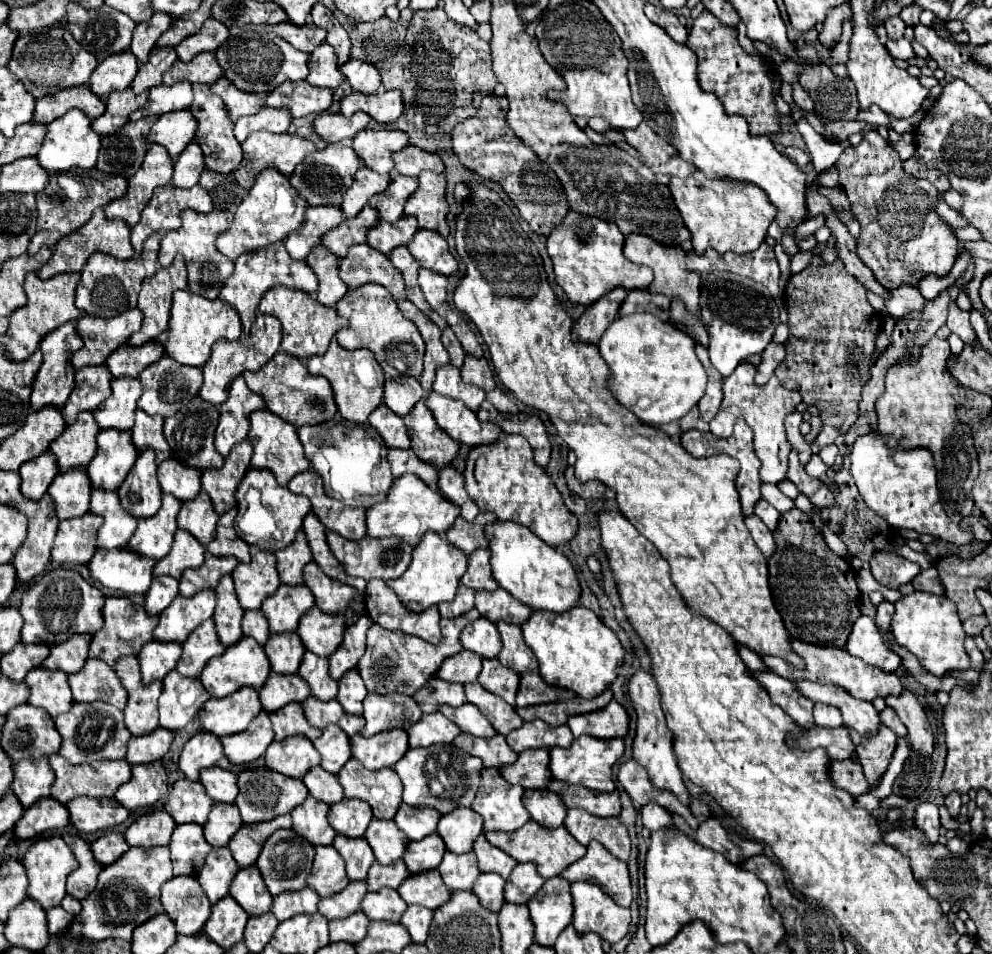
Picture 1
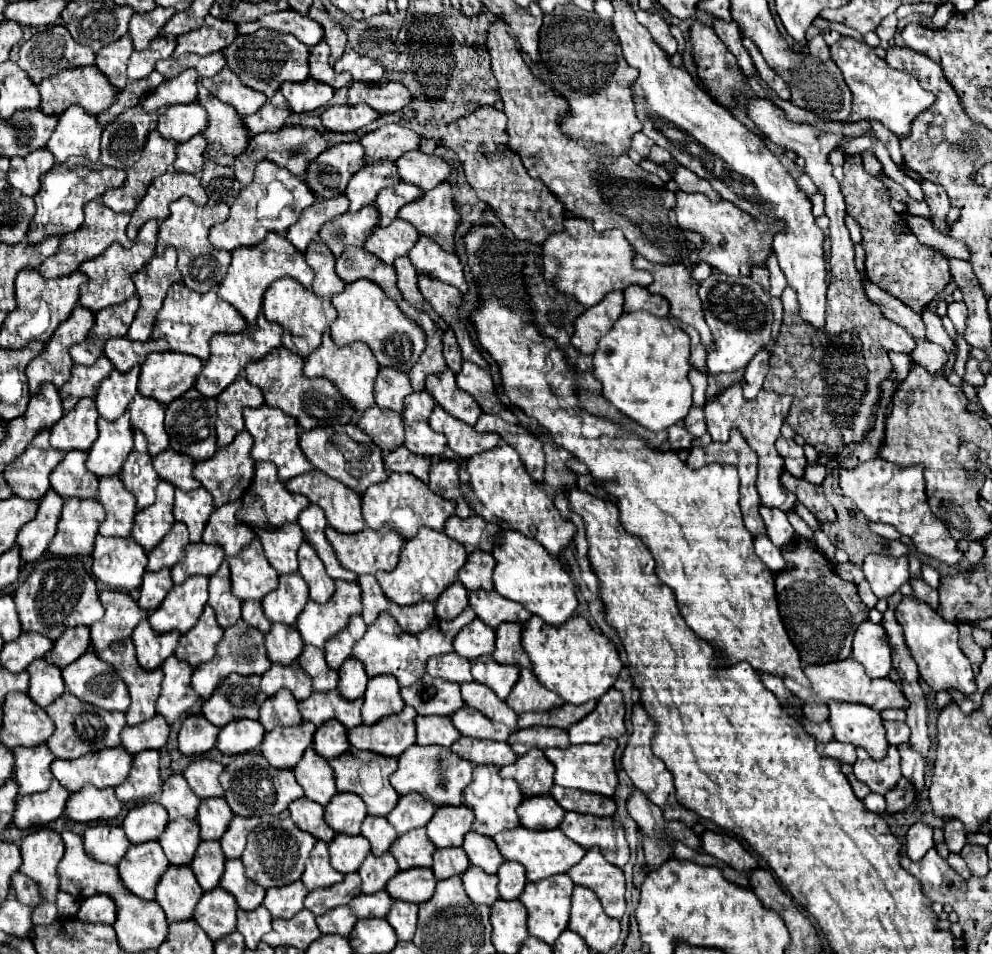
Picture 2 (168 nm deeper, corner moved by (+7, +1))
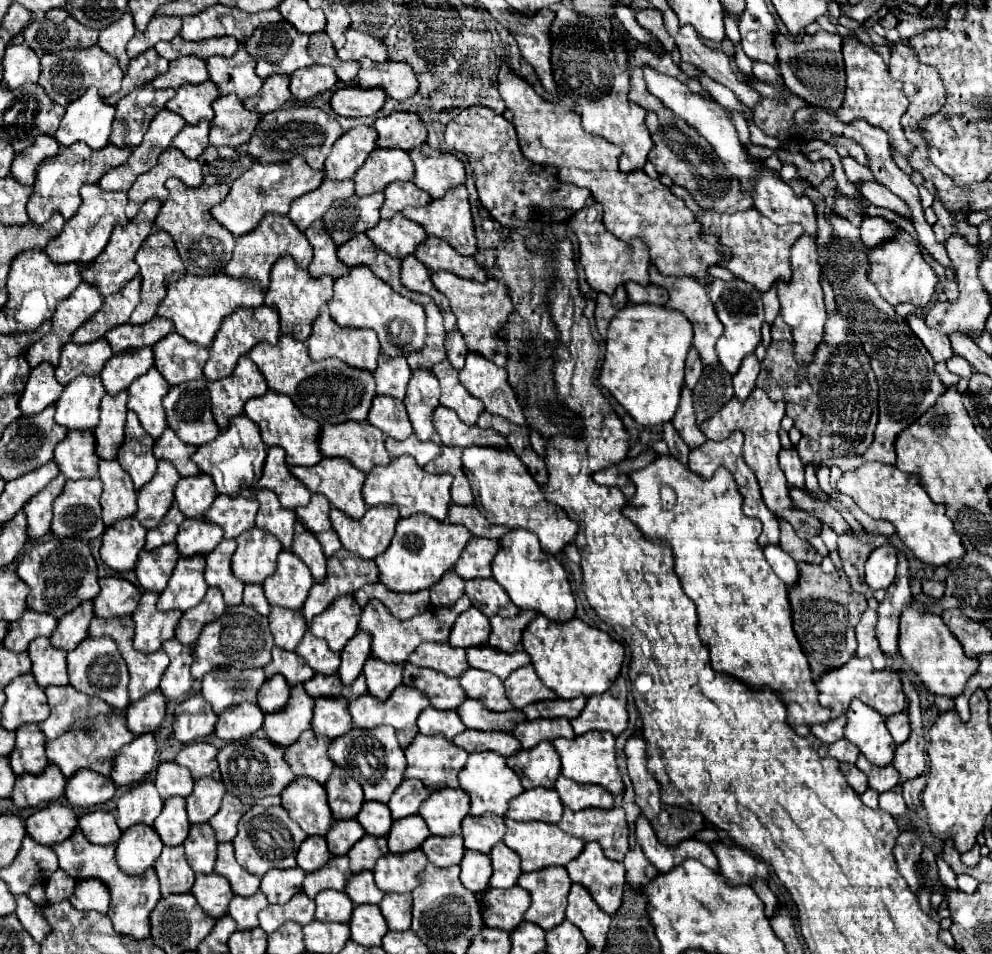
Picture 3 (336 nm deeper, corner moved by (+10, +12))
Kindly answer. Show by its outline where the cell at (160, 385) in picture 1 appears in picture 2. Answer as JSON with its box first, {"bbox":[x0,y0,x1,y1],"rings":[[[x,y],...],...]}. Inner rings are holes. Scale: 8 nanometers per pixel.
{"bbox":[139,352,203,406],"rings":[[[177,352],[151,354],[141,364],[139,394],[167,406],[193,388],[201,366],[203,362],[195,356],[183,356]]]}

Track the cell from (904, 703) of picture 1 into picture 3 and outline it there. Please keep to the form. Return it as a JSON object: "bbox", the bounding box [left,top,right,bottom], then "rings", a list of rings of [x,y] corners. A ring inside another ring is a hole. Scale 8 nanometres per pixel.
{"bbox":[902,775,926,811],"rings":[[[926,775],[916,777],[916,779],[912,779],[912,781],[906,781],[906,783],[902,785],[902,795],[904,795],[904,799],[906,799],[908,809],[916,811],[916,809],[920,809],[920,807],[922,807],[920,793],[922,793],[924,785],[926,785]]]}

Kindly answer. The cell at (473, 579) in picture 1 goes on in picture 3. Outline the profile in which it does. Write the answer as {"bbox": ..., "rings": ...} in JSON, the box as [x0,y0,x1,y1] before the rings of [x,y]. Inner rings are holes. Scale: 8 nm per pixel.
{"bbox":[454,537,500,579],"rings":[[[472,537],[468,541],[464,553],[460,555],[460,561],[456,563],[454,571],[462,579],[478,579],[478,577],[492,577],[492,559],[496,557],[500,549],[500,541],[484,539],[484,537]]]}

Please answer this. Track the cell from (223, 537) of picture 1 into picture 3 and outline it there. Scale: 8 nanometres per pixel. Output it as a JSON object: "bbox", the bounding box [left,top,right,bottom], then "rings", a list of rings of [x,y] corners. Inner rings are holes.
{"bbox":[206,489,258,539],"rings":[[[246,489],[238,497],[218,495],[206,513],[206,519],[220,525],[226,539],[236,539],[240,533],[254,527],[254,517],[258,513],[256,493]]]}

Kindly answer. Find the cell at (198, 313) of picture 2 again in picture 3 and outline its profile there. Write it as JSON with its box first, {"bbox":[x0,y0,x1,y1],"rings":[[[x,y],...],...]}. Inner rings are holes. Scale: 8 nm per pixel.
{"bbox":[158,275,264,347],"rings":[[[182,275],[168,283],[168,295],[158,305],[158,315],[172,319],[176,331],[188,341],[210,347],[224,317],[228,317],[238,307],[260,307],[262,303],[264,291],[254,279],[234,279],[228,275]]]}

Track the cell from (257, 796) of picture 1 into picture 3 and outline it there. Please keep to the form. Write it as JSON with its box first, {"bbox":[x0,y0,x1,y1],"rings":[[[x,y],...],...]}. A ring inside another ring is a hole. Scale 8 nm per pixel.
{"bbox":[218,737,294,805],"rings":[[[246,737],[232,741],[218,751],[218,763],[226,791],[236,795],[244,805],[254,805],[266,795],[280,795],[282,789],[294,779],[292,769],[284,761],[284,749],[274,745],[270,739]]]}

